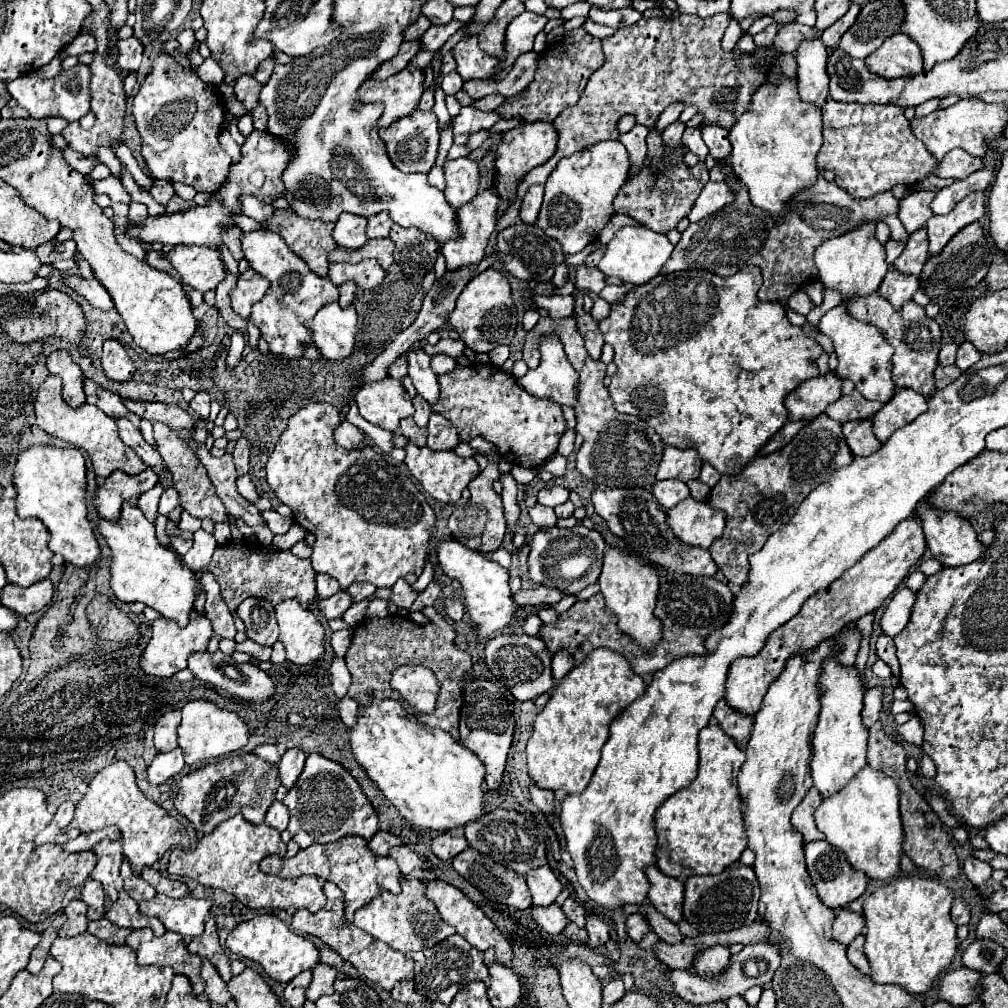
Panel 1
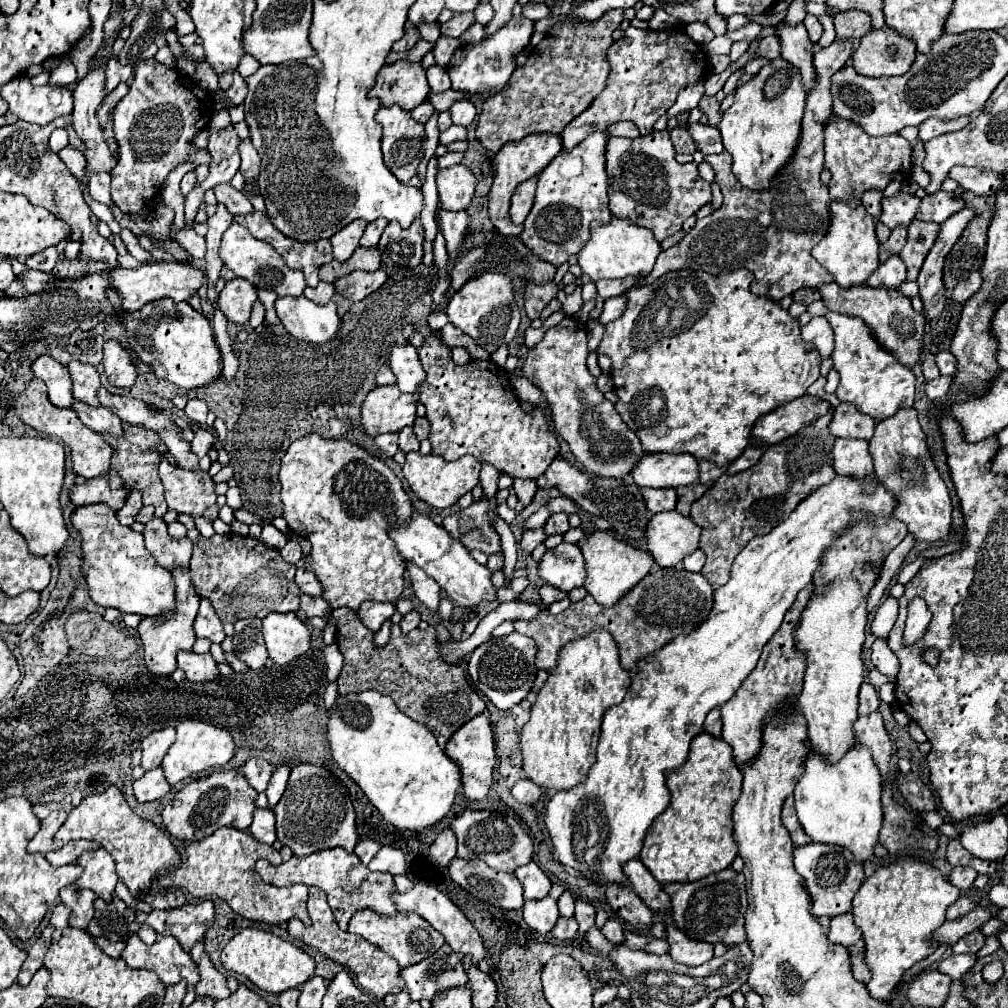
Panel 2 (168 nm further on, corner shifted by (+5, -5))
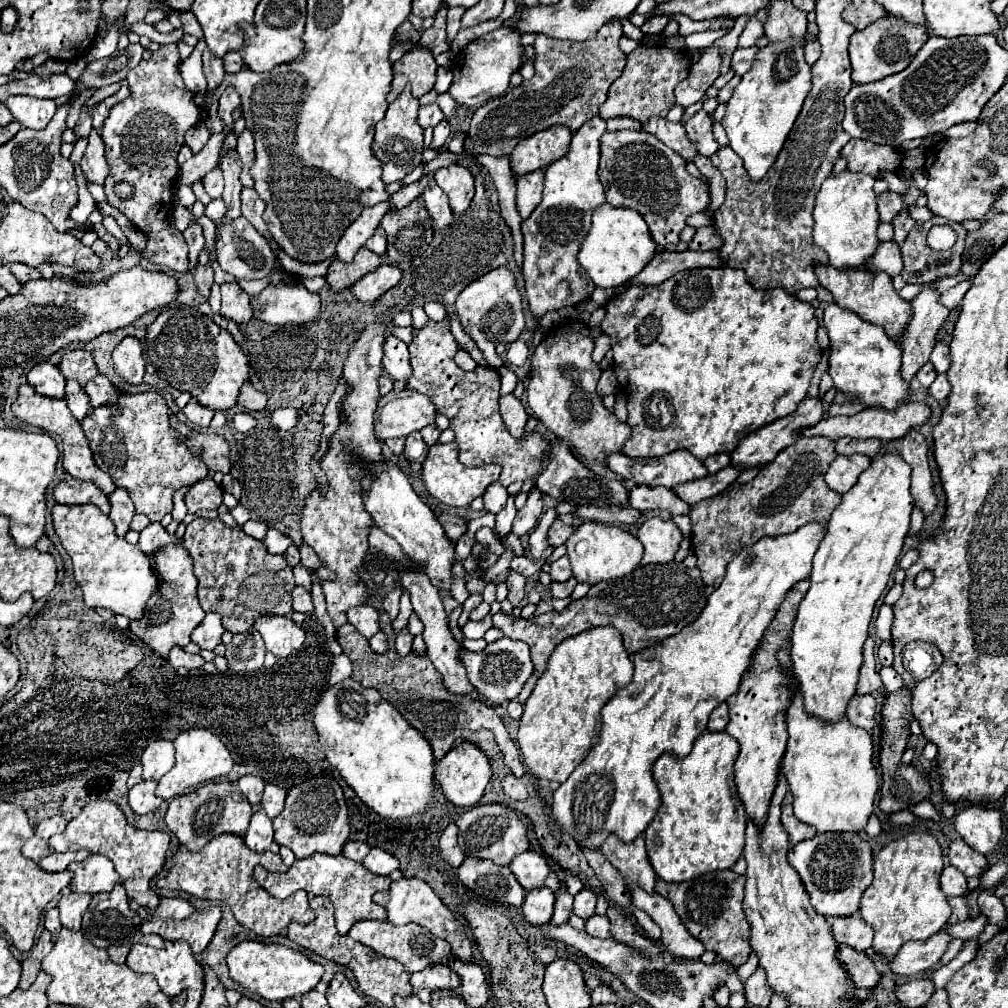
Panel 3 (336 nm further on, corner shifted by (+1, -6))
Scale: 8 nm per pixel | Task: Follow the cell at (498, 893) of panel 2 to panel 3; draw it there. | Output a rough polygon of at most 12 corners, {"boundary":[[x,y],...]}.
{"boundary":[[467,857],[465,887],[489,901],[521,907],[525,891],[511,869]]}

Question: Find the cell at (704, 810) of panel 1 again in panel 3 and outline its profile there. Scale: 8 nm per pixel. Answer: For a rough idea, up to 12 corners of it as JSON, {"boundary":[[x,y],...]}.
{"boundary":[[705,731],[653,763],[643,835],[663,881],[731,869],[747,817],[739,745]]}

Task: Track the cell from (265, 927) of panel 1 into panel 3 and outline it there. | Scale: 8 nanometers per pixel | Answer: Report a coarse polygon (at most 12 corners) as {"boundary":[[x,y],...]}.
{"boundary":[[243,941],[233,981],[267,1001],[315,989],[323,967],[283,945]]}

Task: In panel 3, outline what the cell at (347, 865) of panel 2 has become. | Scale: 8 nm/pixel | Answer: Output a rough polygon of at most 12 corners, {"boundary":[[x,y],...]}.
{"boundary":[[315,853],[287,873],[255,867],[255,881],[285,899],[303,889],[335,905],[339,935],[385,919],[371,897],[391,879],[343,855]]}

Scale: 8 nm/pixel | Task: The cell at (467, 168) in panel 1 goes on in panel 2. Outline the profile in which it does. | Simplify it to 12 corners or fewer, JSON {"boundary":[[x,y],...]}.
{"boundary":[[463,166],[437,172],[443,210],[467,210],[475,176]]}

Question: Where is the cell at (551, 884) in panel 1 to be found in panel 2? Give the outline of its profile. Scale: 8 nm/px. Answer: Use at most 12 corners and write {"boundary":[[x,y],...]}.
{"boundary":[[535,862],[517,868],[525,900],[551,890],[549,876]]}

